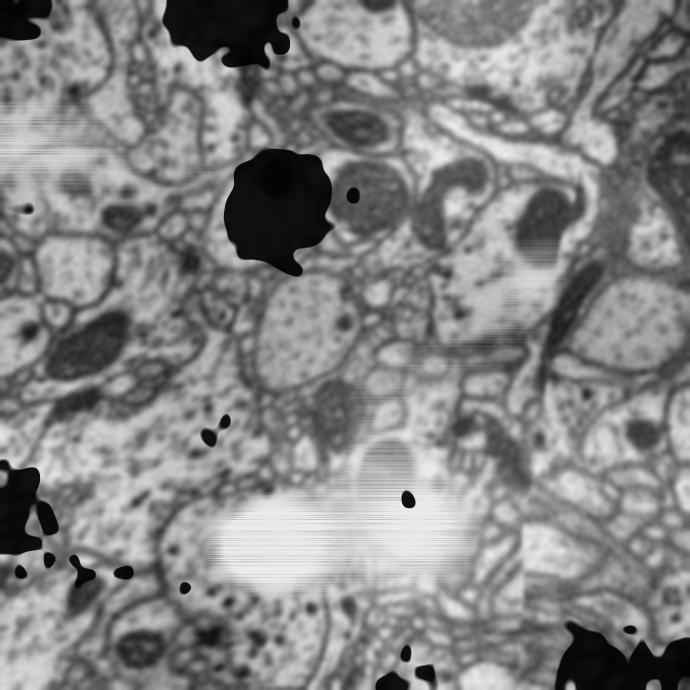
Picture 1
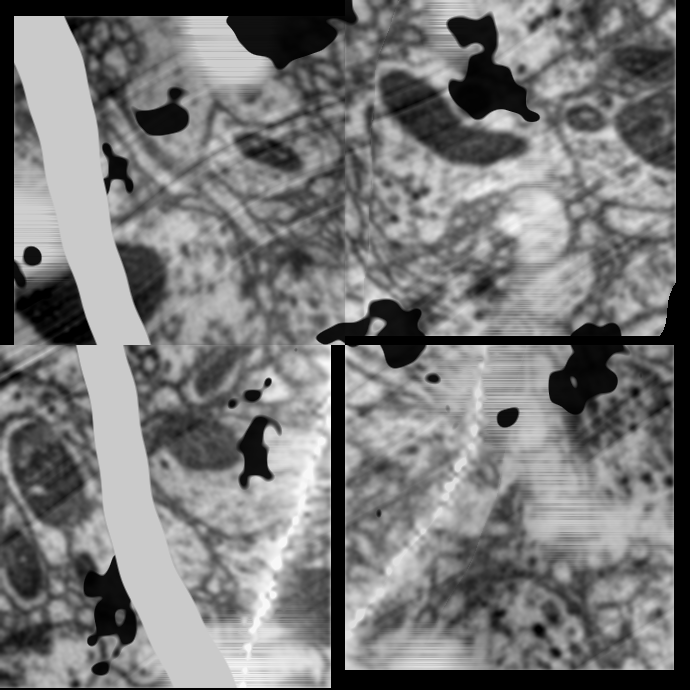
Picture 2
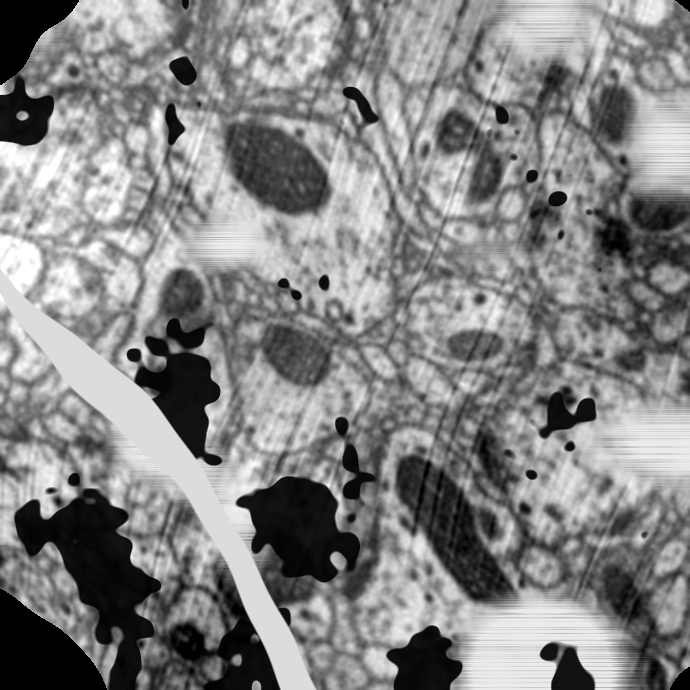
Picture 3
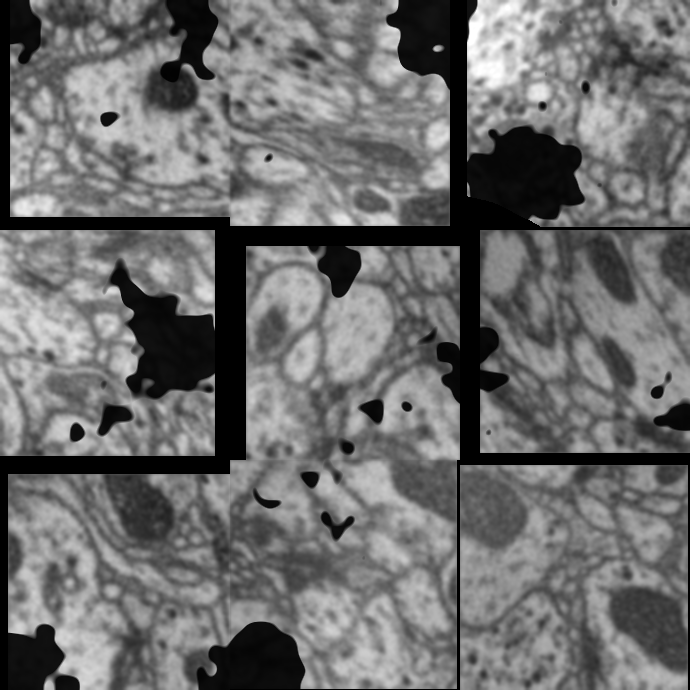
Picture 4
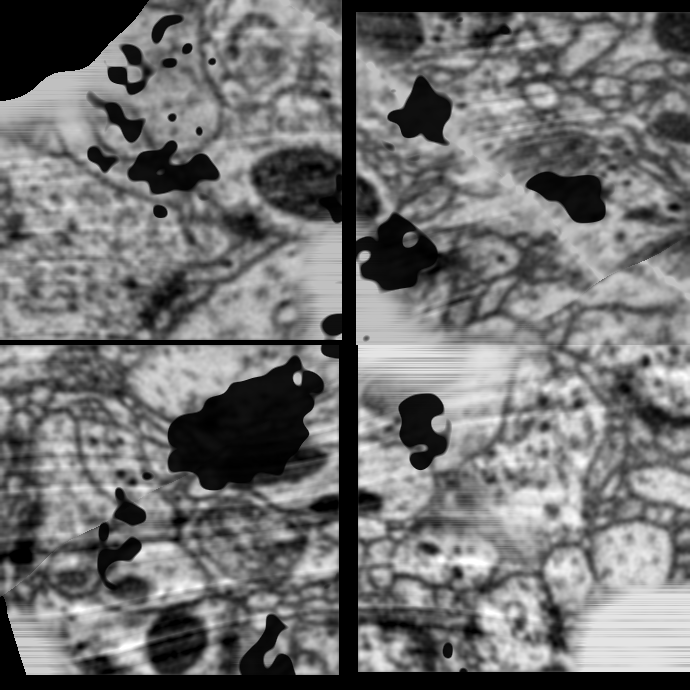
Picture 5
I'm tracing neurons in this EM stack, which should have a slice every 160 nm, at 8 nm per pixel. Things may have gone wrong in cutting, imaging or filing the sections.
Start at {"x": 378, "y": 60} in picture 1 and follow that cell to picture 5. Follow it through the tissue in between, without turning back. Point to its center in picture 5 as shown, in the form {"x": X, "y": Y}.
{"x": 152, "y": 573}

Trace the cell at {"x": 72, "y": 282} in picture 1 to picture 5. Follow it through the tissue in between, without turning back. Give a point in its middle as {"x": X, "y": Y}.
{"x": 569, "y": 577}

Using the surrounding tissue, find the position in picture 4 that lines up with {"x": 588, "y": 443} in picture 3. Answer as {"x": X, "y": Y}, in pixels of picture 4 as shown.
{"x": 252, "y": 55}

